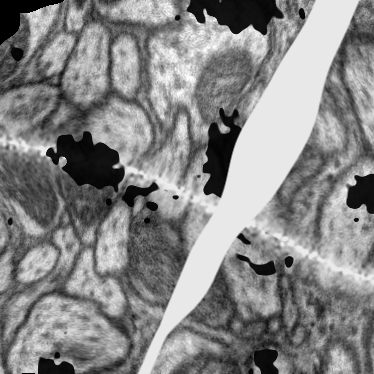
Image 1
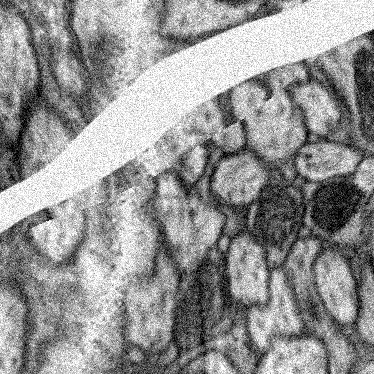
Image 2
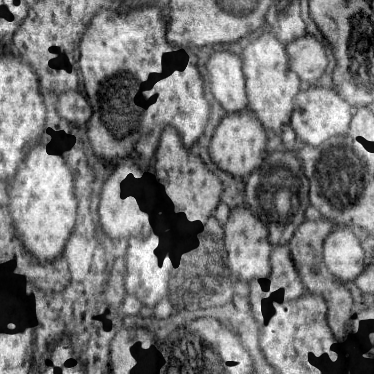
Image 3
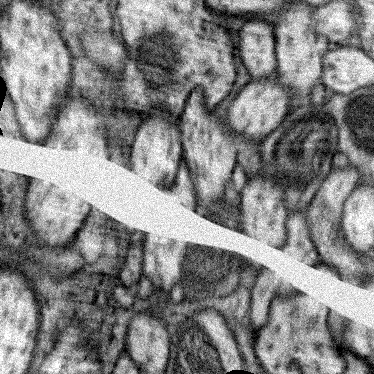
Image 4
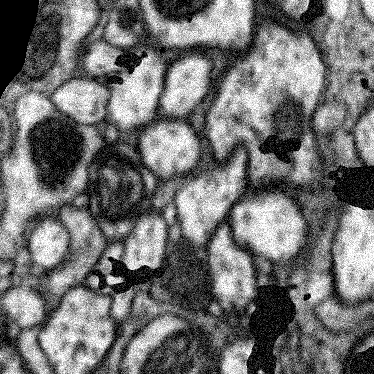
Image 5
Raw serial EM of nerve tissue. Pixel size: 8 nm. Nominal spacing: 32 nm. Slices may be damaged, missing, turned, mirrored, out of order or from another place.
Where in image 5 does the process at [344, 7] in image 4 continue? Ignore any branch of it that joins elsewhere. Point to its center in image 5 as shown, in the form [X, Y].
[103, 58]

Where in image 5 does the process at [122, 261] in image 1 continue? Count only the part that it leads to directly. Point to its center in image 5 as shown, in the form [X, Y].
[145, 249]

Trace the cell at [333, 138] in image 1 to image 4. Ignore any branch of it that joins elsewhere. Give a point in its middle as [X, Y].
[106, 51]

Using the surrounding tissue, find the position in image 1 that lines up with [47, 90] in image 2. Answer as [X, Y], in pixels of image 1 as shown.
[359, 148]

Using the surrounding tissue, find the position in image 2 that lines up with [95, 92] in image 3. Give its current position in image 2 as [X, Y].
[92, 56]

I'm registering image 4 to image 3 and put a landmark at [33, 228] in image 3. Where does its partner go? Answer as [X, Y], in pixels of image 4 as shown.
[47, 211]

